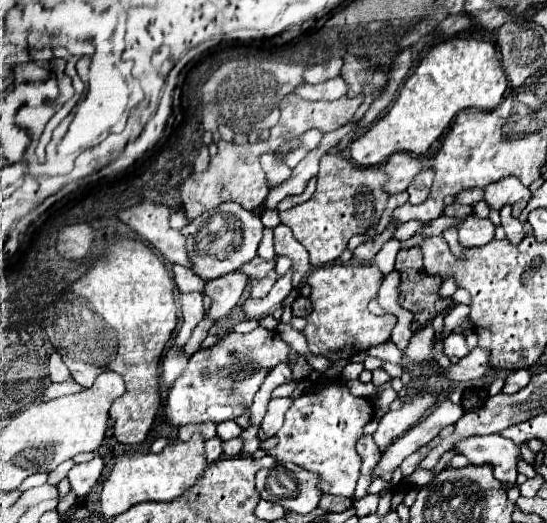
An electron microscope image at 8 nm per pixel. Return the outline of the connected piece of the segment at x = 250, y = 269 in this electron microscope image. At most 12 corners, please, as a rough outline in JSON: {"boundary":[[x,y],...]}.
{"boundary":[[260,256],[242,264],[236,272],[246,274],[252,282],[266,276],[274,268],[272,262],[262,262]]}

